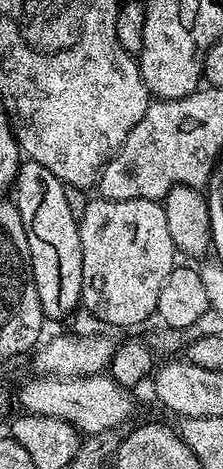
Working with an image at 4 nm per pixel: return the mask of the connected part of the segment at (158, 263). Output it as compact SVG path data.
M94 198L78 213L81 238L81 304L91 316L115 328L135 328L156 315L157 298L165 278L177 267L177 249L165 223L165 210L158 200L104 200Z

